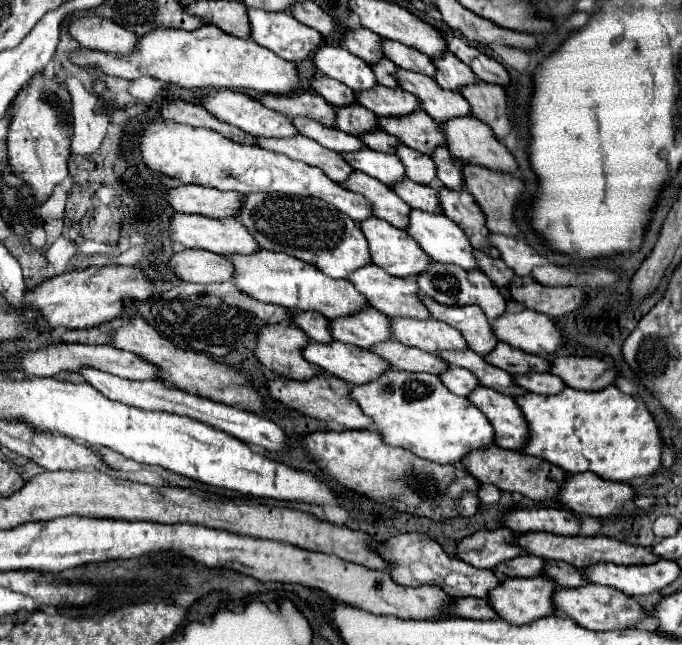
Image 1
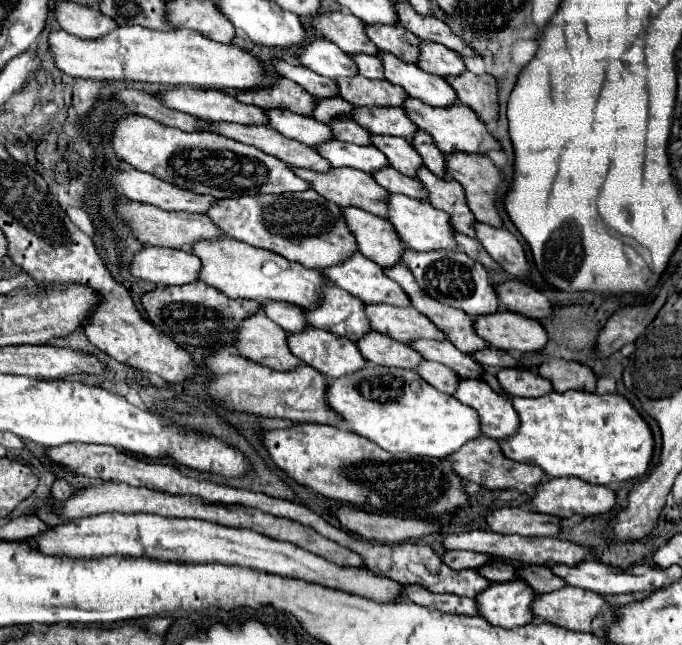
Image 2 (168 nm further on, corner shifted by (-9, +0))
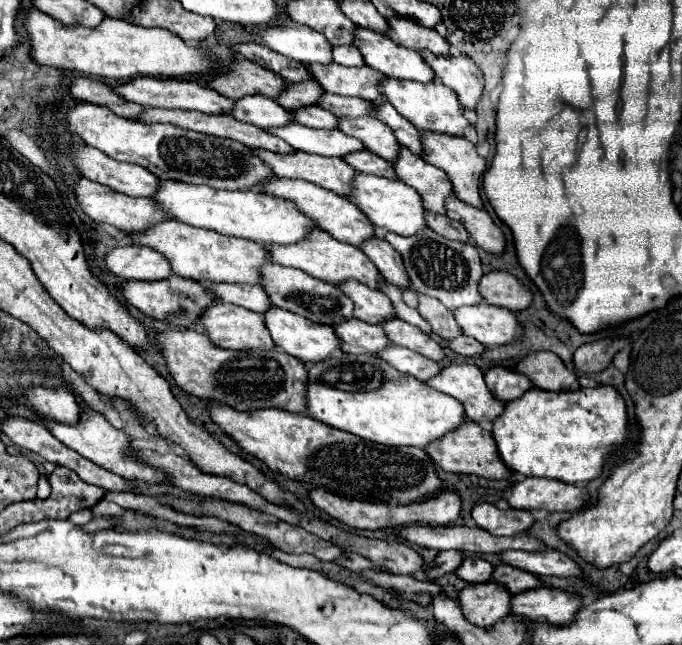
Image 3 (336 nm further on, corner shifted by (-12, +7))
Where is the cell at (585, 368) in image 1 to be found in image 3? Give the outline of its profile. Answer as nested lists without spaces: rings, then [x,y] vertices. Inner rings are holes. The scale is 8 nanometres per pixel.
[[[540,351],[528,353],[516,367],[518,373],[526,375],[532,387],[542,391],[576,391],[580,389],[576,381],[576,373],[568,371],[562,359],[554,353]]]

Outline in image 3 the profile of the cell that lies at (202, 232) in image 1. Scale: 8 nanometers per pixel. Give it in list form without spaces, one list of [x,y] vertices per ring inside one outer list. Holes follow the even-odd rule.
[[[84,177],[78,179],[78,183],[74,185],[74,195],[76,195],[76,201],[82,207],[82,211],[92,221],[106,223],[116,229],[140,231],[140,229],[146,229],[150,223],[154,225],[156,221],[168,219],[168,217],[164,217],[164,213],[156,213],[156,209],[152,209],[152,203],[146,197],[128,197],[124,193],[116,193],[116,191],[108,189],[106,185],[96,185],[96,181],[88,181]]]

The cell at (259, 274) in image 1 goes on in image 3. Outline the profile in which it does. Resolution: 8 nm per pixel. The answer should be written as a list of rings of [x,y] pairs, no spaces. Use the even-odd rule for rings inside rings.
[[[172,219],[150,225],[144,231],[120,231],[120,233],[126,235],[132,241],[132,245],[144,245],[162,253],[168,259],[174,275],[198,281],[202,285],[210,285],[210,281],[258,285],[260,277],[256,277],[254,269],[256,267],[260,269],[260,265],[268,263],[268,255],[264,253],[264,247],[260,243],[228,237],[222,233],[212,233],[208,229],[180,225],[180,221],[172,221]]]

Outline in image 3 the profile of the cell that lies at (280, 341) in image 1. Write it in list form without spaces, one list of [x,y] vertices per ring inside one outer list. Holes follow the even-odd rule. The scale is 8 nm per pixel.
[[[208,305],[200,315],[198,325],[206,331],[208,339],[222,349],[276,349],[272,337],[268,337],[268,329],[264,329],[264,321],[260,321],[260,313],[238,305]]]

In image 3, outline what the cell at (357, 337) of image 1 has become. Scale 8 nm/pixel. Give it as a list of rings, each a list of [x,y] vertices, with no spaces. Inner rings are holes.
[[[266,263],[260,269],[260,285],[266,291],[268,299],[272,301],[272,305],[298,313],[314,323],[322,323],[322,325],[334,325],[342,319],[350,319],[352,317],[352,301],[348,301],[348,297],[344,297],[344,293],[340,293],[340,289],[336,289],[332,283],[308,277],[306,273],[300,273],[298,269],[288,269],[282,265],[274,265],[274,263]]]

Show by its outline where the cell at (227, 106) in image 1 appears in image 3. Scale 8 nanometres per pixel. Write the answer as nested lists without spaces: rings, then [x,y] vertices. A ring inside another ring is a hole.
[[[134,77],[122,85],[116,85],[112,89],[118,97],[144,105],[144,107],[160,107],[160,109],[194,109],[202,113],[226,113],[226,109],[232,107],[232,99],[216,93],[214,89],[208,89],[200,85],[198,81],[190,79],[170,79],[170,77]]]

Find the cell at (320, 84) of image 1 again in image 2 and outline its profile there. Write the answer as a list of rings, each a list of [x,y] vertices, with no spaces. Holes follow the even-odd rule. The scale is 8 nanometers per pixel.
[[[277,60],[275,62],[275,70],[281,76],[285,76],[285,78],[297,82],[299,86],[303,86],[309,94],[313,94],[319,100],[321,98],[339,96],[339,88],[337,88],[335,80],[325,78],[325,76],[319,76],[319,74],[311,72],[309,68],[305,68],[305,66],[293,66],[293,64],[285,62],[285,60]]]

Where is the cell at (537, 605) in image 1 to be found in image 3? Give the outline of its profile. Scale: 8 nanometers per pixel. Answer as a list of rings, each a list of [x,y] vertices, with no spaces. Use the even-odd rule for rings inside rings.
[[[478,583],[478,585],[466,585],[458,593],[458,603],[462,607],[464,617],[476,625],[476,627],[492,627],[496,621],[510,615],[508,601],[510,593],[506,589],[500,589],[500,585],[490,583]]]

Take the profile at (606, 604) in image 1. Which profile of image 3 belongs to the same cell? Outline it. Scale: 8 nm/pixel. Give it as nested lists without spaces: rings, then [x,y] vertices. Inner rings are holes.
[[[536,587],[512,595],[510,605],[514,615],[524,617],[528,621],[548,621],[552,625],[566,625],[582,607],[582,599],[560,589]]]

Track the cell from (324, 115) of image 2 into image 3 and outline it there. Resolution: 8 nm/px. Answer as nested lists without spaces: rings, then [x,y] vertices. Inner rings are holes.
[[[304,79],[300,83],[288,83],[286,89],[280,93],[278,103],[284,109],[298,109],[304,105],[316,105],[316,101],[320,99],[320,93],[324,93],[320,89],[320,85],[316,85],[316,81],[312,79]]]

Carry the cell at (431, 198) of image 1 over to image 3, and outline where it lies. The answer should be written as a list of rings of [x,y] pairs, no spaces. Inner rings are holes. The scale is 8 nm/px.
[[[356,151],[356,153],[348,153],[342,157],[352,169],[356,169],[358,173],[370,173],[370,175],[380,175],[380,177],[388,177],[394,179],[396,175],[392,173],[392,163],[388,163],[386,159],[364,151]]]

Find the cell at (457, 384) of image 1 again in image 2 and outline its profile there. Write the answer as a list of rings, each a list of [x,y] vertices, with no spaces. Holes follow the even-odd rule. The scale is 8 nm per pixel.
[[[423,362],[421,368],[415,370],[425,382],[433,384],[437,390],[445,392],[445,394],[453,394],[461,382],[461,376],[457,372],[453,372],[451,368],[447,368],[445,364],[439,362]]]

